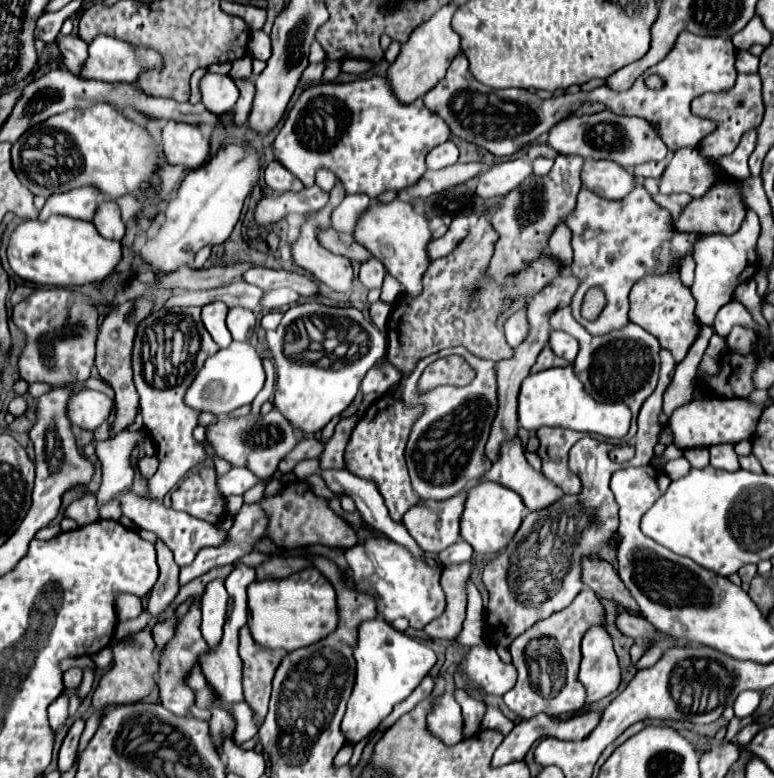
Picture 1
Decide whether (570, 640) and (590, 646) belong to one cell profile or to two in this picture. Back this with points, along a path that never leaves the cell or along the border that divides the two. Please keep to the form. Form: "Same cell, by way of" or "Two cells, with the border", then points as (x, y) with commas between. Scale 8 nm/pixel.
Two cells, with the border (583, 707), (586, 690), (578, 677), (582, 659), (581, 642), (592, 627), (605, 627)

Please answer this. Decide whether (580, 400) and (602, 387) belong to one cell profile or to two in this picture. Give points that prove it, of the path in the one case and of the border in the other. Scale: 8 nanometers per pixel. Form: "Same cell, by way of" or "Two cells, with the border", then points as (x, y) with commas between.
Two cells, with the border (572, 363), (575, 374), (583, 383), (585, 390), (595, 400), (602, 403), (619, 403), (622, 401), (632, 411), (630, 430), (619, 441)

